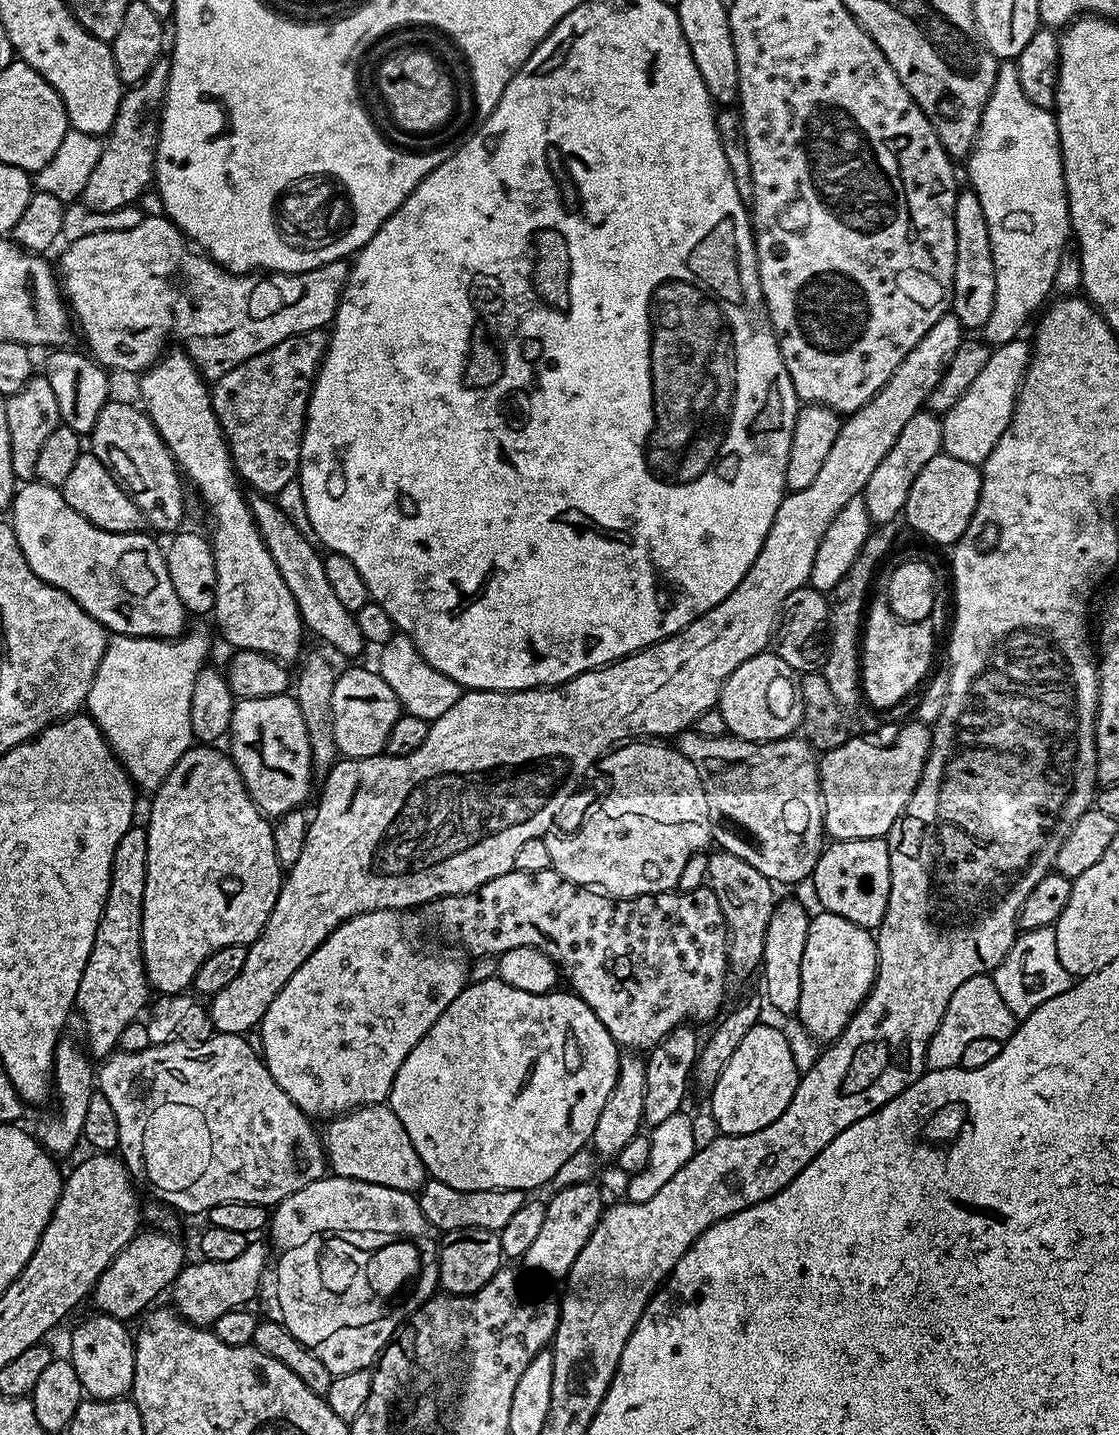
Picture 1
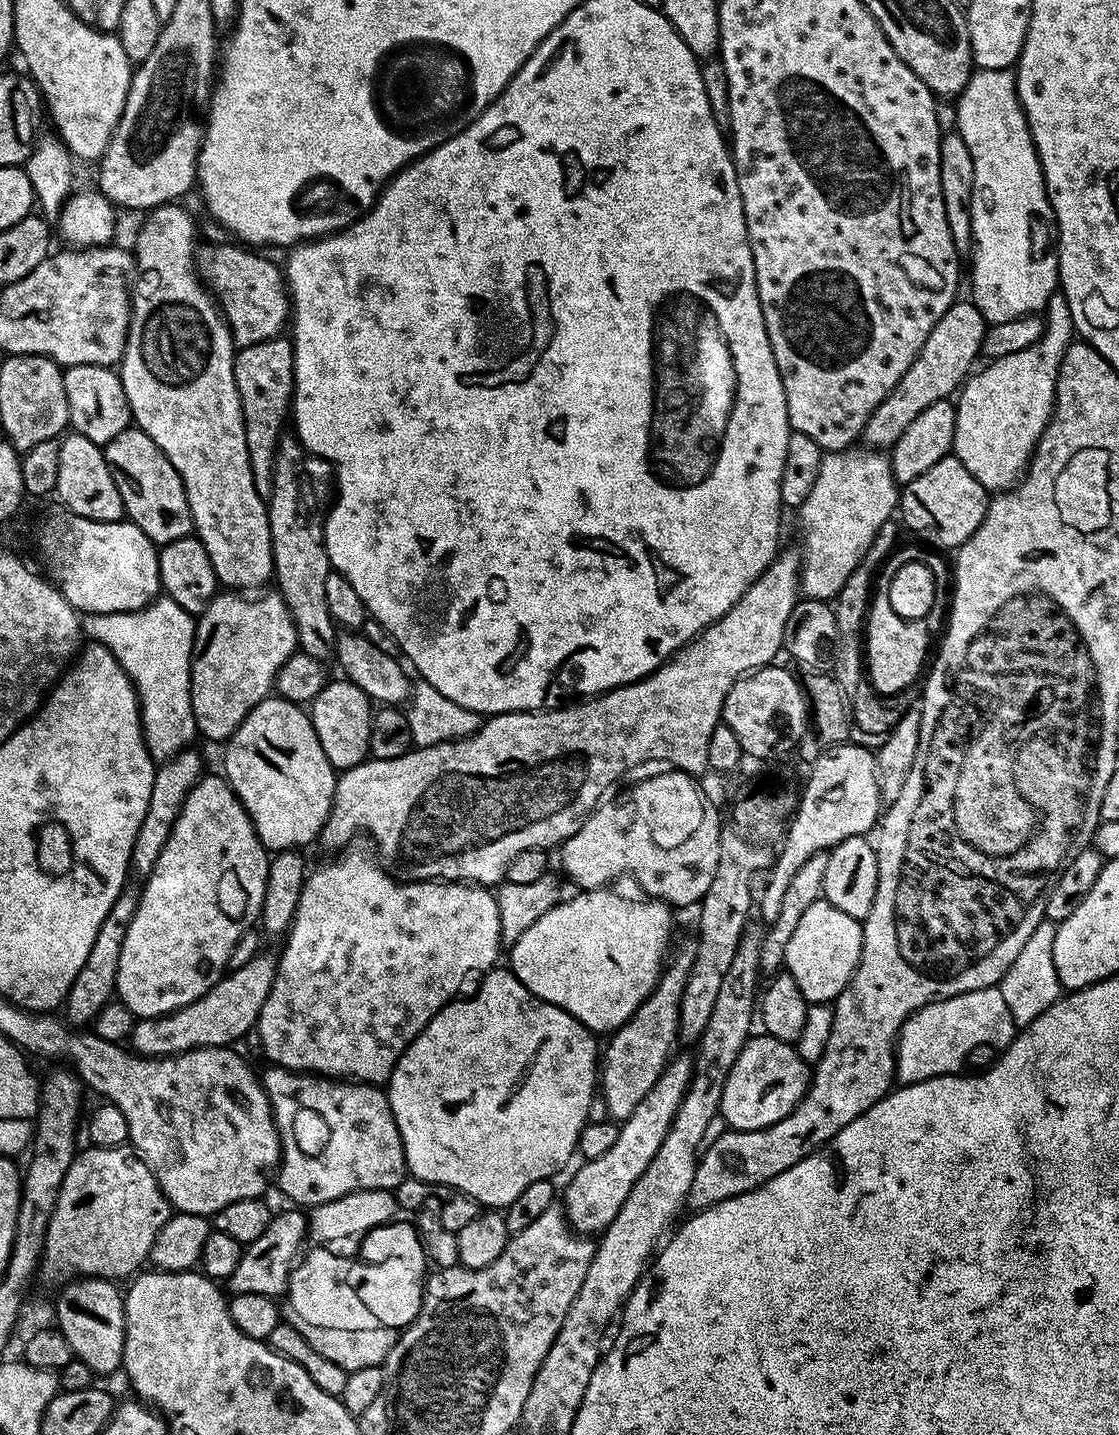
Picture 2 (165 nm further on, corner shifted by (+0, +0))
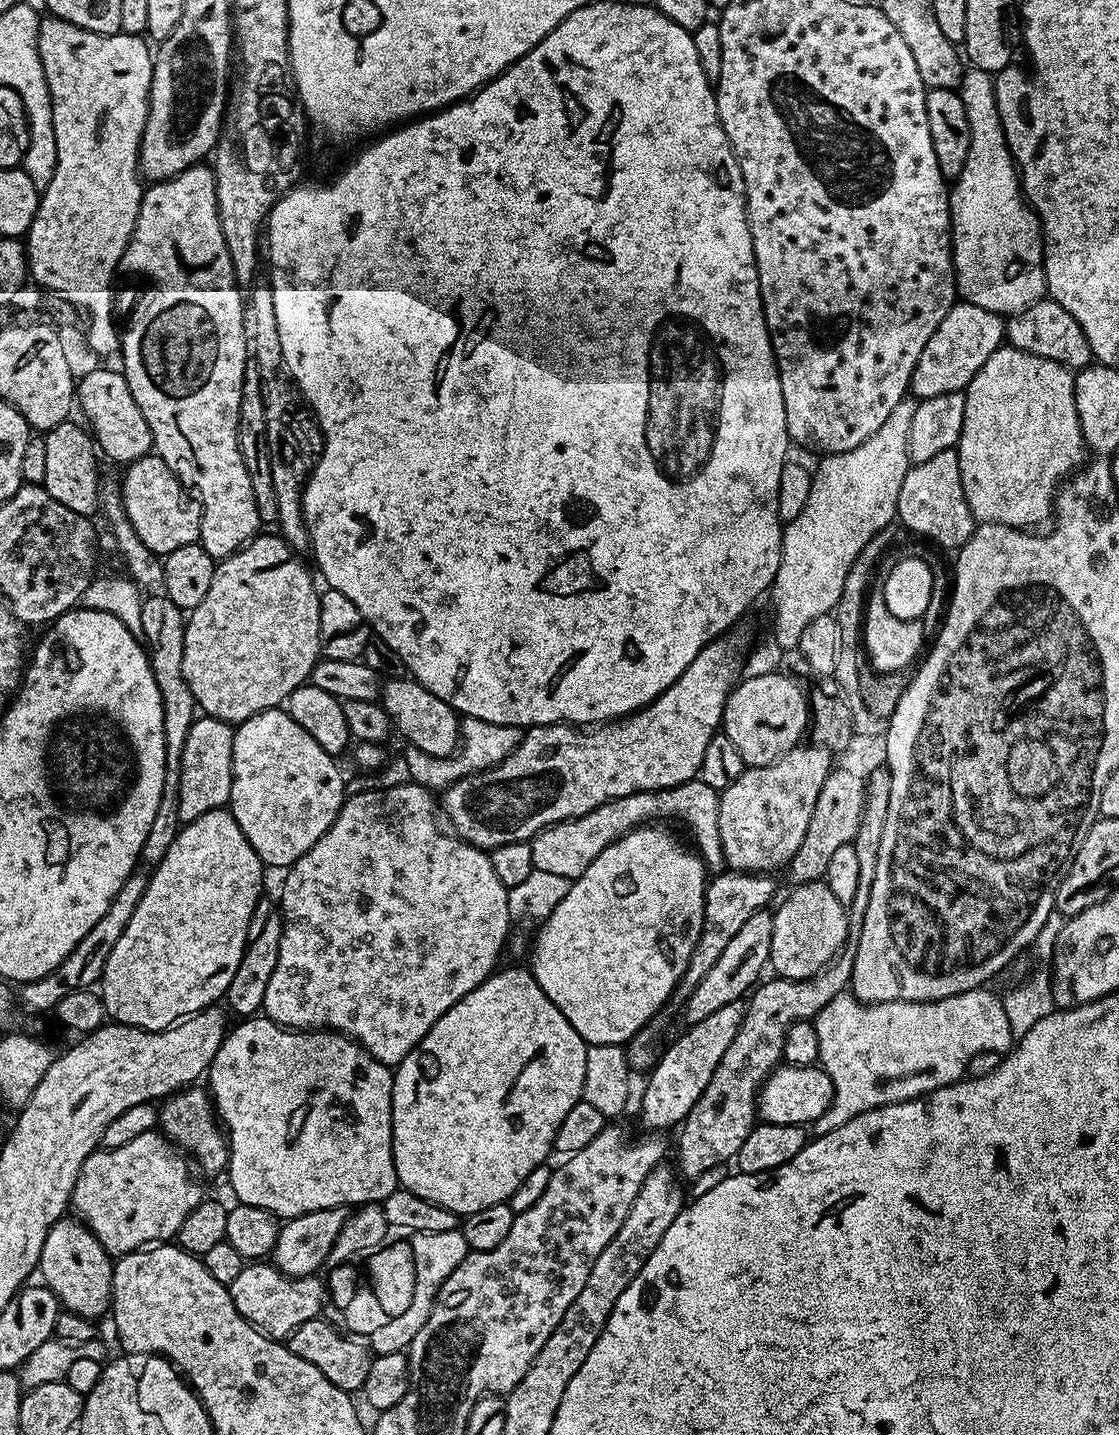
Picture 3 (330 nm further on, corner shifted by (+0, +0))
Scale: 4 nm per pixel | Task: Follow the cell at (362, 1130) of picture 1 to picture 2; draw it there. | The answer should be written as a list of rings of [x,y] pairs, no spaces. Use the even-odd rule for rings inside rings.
[[[272,1066],[269,1069],[268,1073],[263,1073],[262,1083],[265,1092],[268,1094],[268,1101],[272,1104],[272,1114],[276,1118],[276,1130],[280,1133],[280,1146],[282,1149],[282,1159],[278,1165],[280,1188],[296,1203],[293,1205],[304,1206],[300,1204],[308,1204],[307,1206],[315,1206],[317,1204],[325,1204],[331,1200],[347,1196],[349,1192],[359,1192],[361,1190],[394,1190],[405,1180],[404,1143],[400,1137],[396,1120],[392,1116],[392,1107],[388,1101],[387,1091],[383,1087],[363,1082],[341,1082],[336,1078],[315,1074],[291,1072],[290,1069],[279,1066]]]

